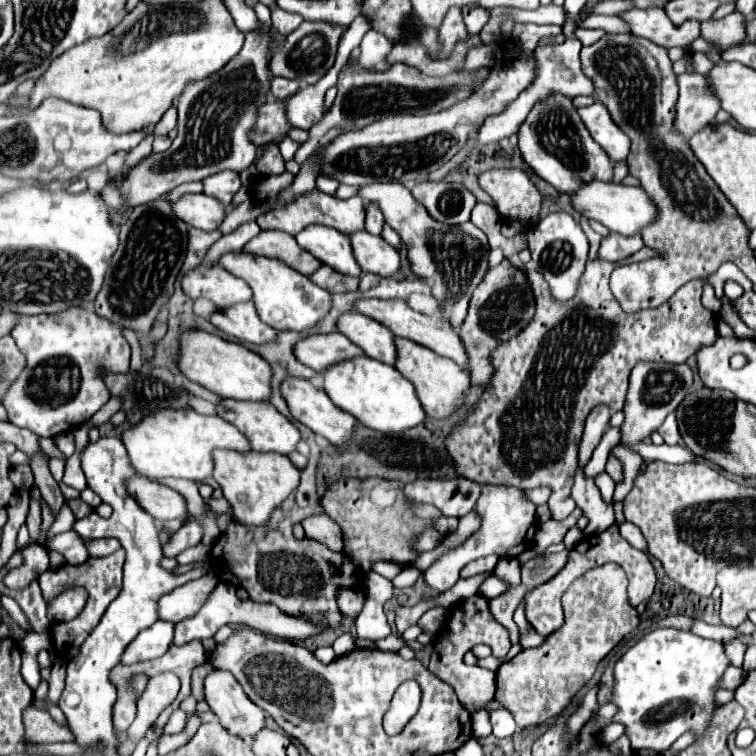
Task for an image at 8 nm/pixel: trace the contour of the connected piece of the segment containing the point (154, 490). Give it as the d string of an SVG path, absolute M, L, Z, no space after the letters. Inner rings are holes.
M140 476L128 482L128 492L156 520L174 520L174 518L186 520L186 512L188 512L186 502L170 486Z

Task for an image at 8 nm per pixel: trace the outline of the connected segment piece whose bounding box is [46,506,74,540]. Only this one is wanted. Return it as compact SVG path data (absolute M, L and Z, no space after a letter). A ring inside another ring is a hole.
M62 506L60 512L56 514L52 526L46 530L46 540L52 538L52 536L56 536L56 534L60 534L60 532L64 532L64 530L70 530L72 522L74 522L74 514L72 514L72 510L70 510L68 506Z

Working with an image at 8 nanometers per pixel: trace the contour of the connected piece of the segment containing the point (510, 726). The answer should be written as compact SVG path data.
M504 708L490 710L490 724L492 724L492 734L496 738L508 738L516 732L516 722L512 720L512 714Z

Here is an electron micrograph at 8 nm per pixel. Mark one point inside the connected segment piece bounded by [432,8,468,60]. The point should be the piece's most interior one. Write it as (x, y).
(453, 28)

